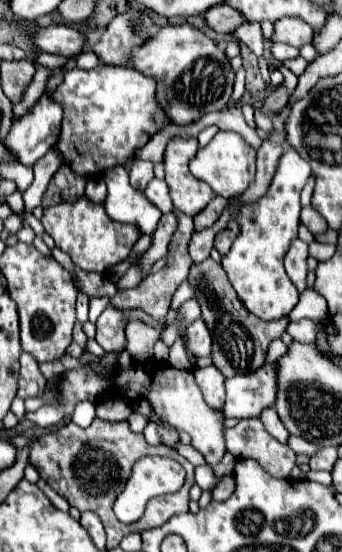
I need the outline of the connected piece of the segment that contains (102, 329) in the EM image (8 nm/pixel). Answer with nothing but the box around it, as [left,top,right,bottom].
[97,305,129,351]

